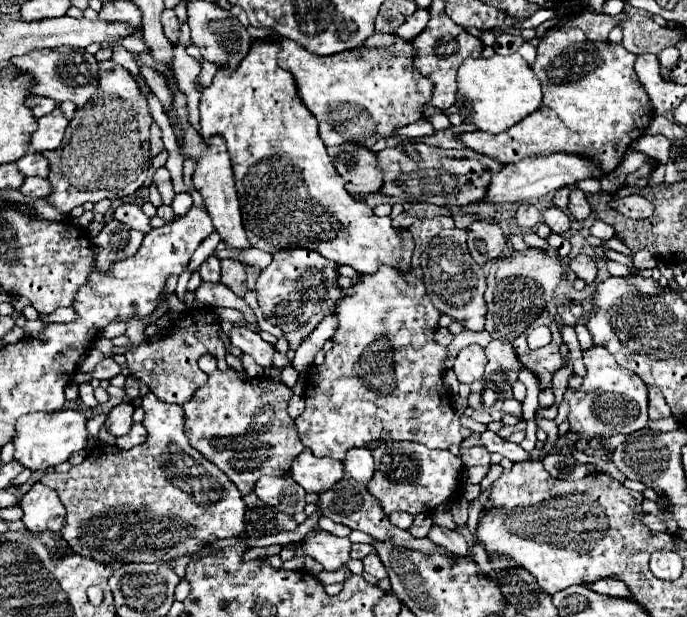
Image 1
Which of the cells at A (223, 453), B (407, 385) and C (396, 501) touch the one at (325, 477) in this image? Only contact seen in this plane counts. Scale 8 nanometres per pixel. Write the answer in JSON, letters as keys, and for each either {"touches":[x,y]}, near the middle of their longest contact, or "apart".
{"A":{"touches":[294,459]},"B":{"touches":[323,456]},"C":"apart"}

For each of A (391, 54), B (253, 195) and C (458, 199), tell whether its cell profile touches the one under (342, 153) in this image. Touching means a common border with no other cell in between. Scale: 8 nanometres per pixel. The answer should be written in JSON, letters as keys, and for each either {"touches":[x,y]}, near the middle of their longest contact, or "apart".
{"A":{"touches":[350,142]},"B":{"touches":[339,173]},"C":{"touches":[380,170]}}

